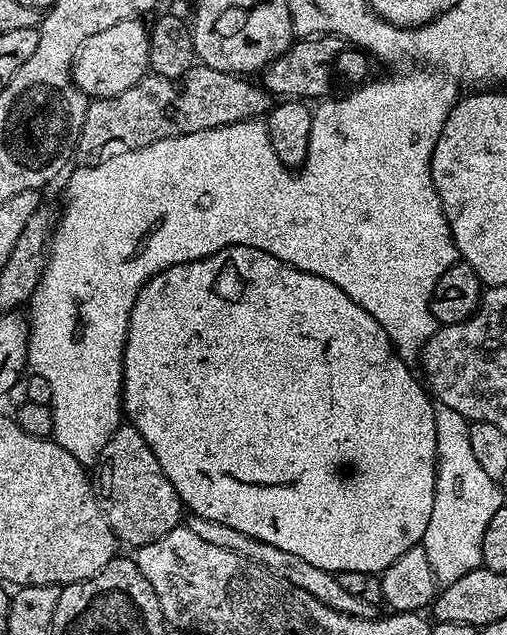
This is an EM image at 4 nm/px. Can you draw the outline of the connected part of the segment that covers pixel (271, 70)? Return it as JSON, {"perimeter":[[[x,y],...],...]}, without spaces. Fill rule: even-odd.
{"perimeter":[[[322,35],[316,39],[297,39],[286,53],[265,66],[263,88],[279,99],[310,99],[309,97],[321,96],[324,98],[324,93],[333,85],[333,76],[336,73],[343,80],[350,81],[350,86],[360,86],[370,76],[369,61],[371,62],[370,54],[363,49],[347,47],[346,42],[340,37]]]}

